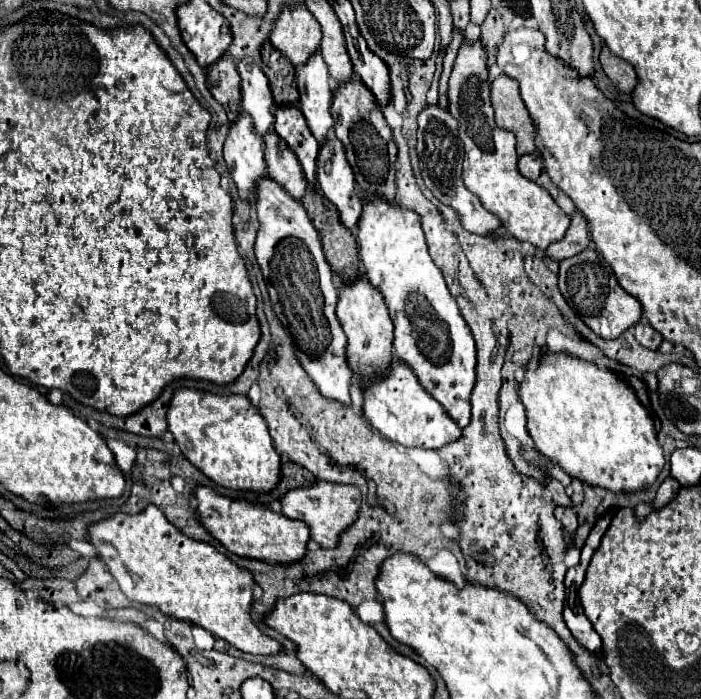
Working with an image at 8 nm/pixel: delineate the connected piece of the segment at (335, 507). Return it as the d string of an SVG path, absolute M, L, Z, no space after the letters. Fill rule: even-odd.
M315 480L313 486L303 486L303 488L295 488L289 490L283 498L281 498L281 512L287 518L293 520L303 520L309 530L311 530L311 540L315 540L317 544L321 544L323 548L333 548L337 544L339 534L355 522L357 518L357 510L361 504L361 492L357 486L349 486L349 484L333 484L333 482L325 482L325 480Z

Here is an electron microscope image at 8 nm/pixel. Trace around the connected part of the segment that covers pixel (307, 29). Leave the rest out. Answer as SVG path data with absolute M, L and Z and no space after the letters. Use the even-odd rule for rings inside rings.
M305 6L285 8L275 22L271 44L293 64L305 64L321 46L321 28Z

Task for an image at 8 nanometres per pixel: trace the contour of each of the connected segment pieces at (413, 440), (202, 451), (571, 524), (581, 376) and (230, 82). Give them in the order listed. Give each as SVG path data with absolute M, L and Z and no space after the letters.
M405 364L391 366L387 378L367 384L363 388L363 396L363 412L367 420L387 440L415 448L441 448L461 438L461 428L457 428L457 424L453 424L441 404L437 404L437 400L433 400L421 388L421 384L417 384L417 378L413 376L413 372L409 372L409 368L405 368Z
M177 388L167 408L167 428L185 458L225 488L269 492L279 482L279 454L273 448L269 426L247 396Z
M555 508L555 518L563 524L565 532L569 534L569 538L575 538L575 532L577 532L577 514L573 510L567 510L567 508Z
M545 352L535 368L523 368L519 398L525 406L527 432L533 438L535 448L545 458L559 462L571 478L579 478L581 482L613 492L635 492L651 486L663 470L665 458L657 442L655 424L645 406L639 402L635 390L617 374L567 352Z
M225 54L213 68L207 70L207 84L213 98L225 108L229 122L235 124L239 118L241 104L241 76L237 72L237 64L229 54Z

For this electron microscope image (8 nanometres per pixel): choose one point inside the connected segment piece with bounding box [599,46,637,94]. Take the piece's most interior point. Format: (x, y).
(620, 73)

